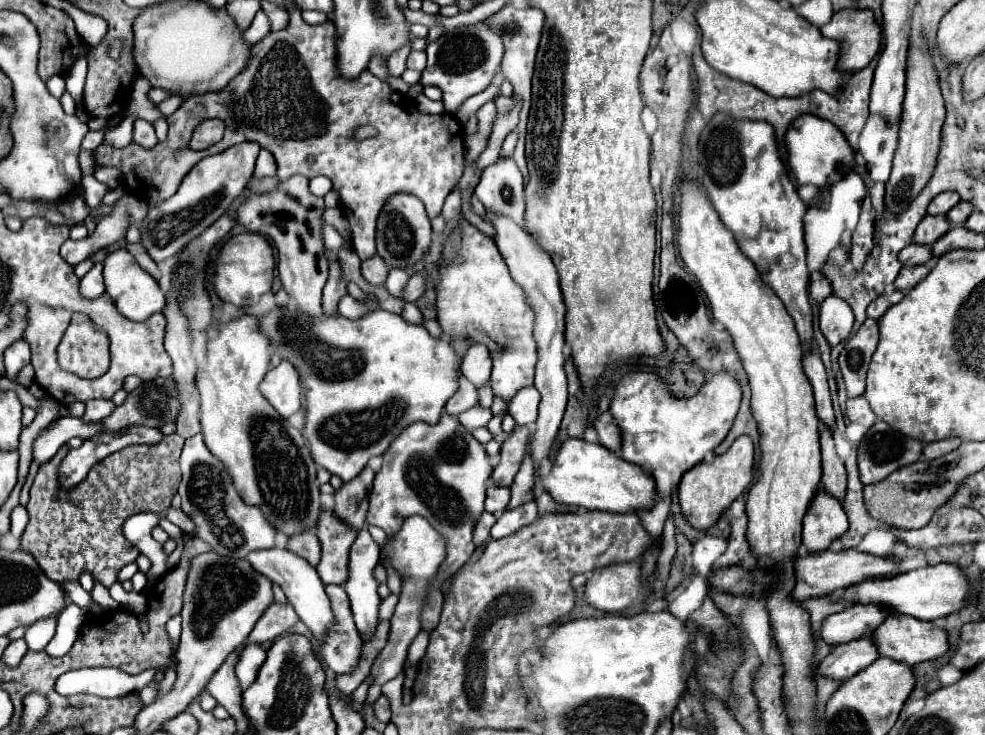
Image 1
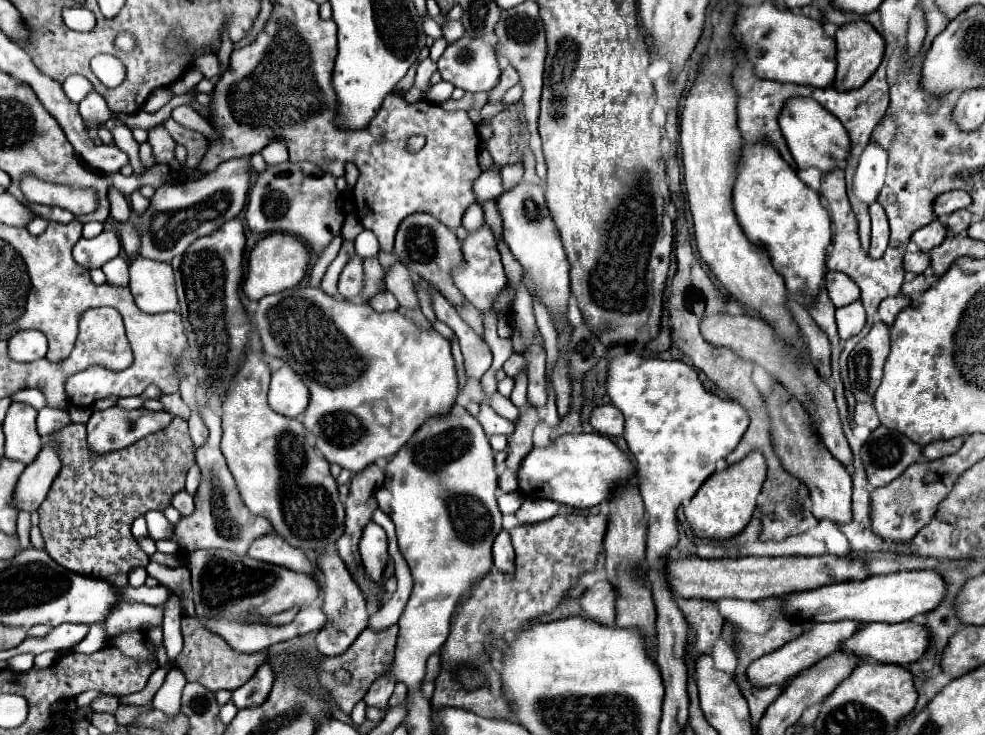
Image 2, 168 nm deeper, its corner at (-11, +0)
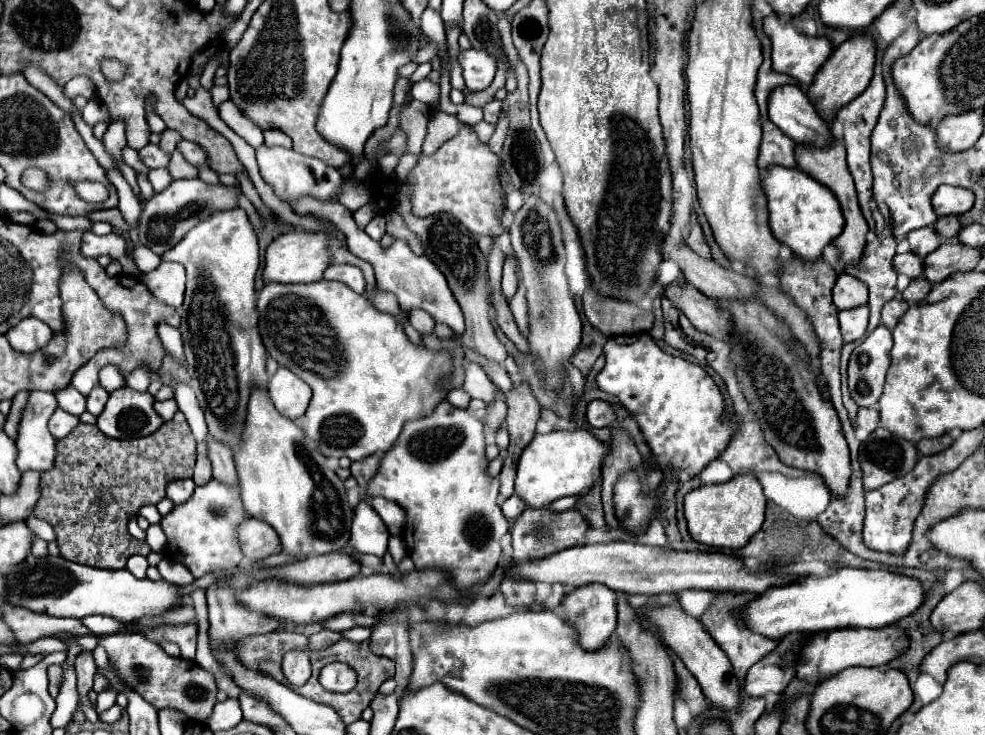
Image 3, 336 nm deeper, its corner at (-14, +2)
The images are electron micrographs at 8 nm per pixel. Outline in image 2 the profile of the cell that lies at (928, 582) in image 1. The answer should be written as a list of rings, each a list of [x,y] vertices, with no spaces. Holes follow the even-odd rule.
[[[934,569],[922,571],[900,571],[890,575],[872,575],[864,581],[848,581],[836,583],[830,587],[820,587],[816,591],[806,591],[800,595],[788,595],[786,611],[798,619],[814,619],[822,621],[842,621],[842,619],[856,619],[860,623],[898,623],[908,621],[916,615],[926,615],[936,609],[946,595],[948,587],[944,577]]]

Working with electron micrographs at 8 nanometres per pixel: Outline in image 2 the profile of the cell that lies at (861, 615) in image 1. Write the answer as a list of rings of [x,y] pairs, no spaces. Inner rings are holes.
[[[844,619],[844,621],[836,621],[836,623],[814,623],[798,639],[786,643],[784,647],[780,647],[778,651],[774,651],[770,655],[764,655],[764,657],[756,659],[748,667],[748,679],[750,679],[752,685],[760,685],[760,687],[766,687],[766,685],[784,685],[790,677],[796,677],[800,671],[812,667],[822,657],[826,657],[830,653],[836,653],[842,647],[842,643],[846,639],[850,639],[860,627],[862,625],[858,621],[852,621],[852,619]]]

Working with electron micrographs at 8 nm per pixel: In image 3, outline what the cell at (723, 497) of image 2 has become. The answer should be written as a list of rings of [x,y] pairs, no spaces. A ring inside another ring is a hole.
[[[735,475],[721,485],[701,485],[685,495],[685,519],[693,541],[709,547],[741,549],[765,521],[765,495],[755,475]]]

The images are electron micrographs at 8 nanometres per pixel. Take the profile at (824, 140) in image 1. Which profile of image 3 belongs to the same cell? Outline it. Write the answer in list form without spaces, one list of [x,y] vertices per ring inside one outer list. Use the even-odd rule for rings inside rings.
[[[799,85],[775,87],[775,93],[769,95],[769,117],[795,143],[827,145],[833,139],[827,123],[817,115]]]

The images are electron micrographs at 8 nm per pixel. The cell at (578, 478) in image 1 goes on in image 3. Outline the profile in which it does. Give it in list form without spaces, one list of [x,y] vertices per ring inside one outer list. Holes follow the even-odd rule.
[[[587,429],[551,431],[547,435],[537,433],[519,457],[515,495],[519,495],[529,507],[545,507],[567,495],[581,495],[593,487],[595,471],[599,471],[603,453],[607,453],[607,447]]]

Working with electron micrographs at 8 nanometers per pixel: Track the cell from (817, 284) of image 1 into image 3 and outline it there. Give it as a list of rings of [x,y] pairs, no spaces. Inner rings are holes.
[[[847,273],[839,275],[833,289],[833,303],[837,309],[855,309],[867,305],[867,285]]]

